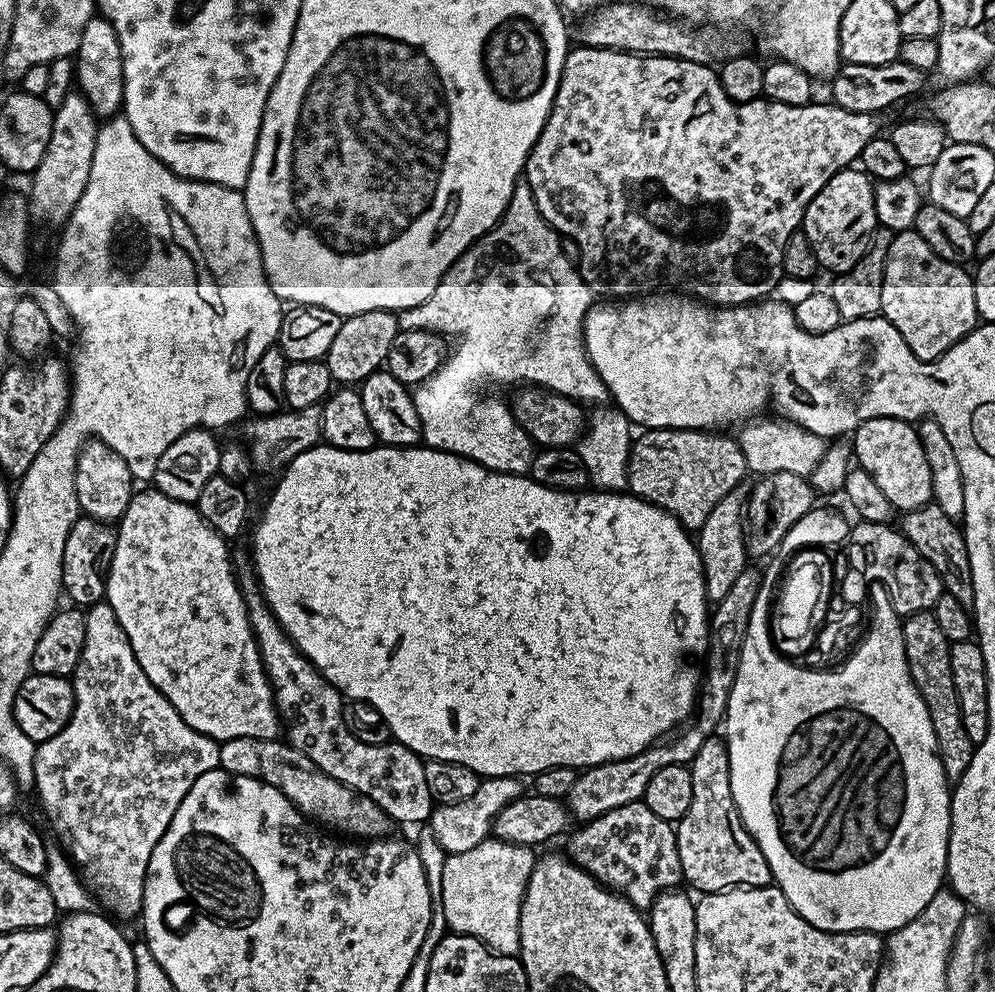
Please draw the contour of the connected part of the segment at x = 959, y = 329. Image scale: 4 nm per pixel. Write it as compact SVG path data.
M914 230L895 233L886 254L880 312L906 338L906 346L918 359L936 360L978 323L973 273L967 267L946 262L946 258L938 258Z

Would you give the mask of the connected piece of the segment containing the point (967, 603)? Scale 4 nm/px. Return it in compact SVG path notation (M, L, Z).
M934 502L903 513L902 519L904 521L898 524L899 531L911 542L914 550L922 554L922 558L926 558L934 566L934 570L938 570L938 578L944 583L945 592L954 594L954 598L958 598L958 602L962 602L964 608L971 609L974 602L974 586L963 527Z

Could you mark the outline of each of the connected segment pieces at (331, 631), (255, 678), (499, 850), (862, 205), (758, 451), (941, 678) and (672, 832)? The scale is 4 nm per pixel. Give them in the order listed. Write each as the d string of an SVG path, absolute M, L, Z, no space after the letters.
M321 442L321 443L319 443L319 444L317 444L317 445L316 445L316 447L315 447L315 448L311 448L311 449L310 449L310 450L306 450L306 451L305 451L305 452L303 452L303 453L302 453L302 454L298 454L298 458L294 458L294 459L293 459L293 460L292 460L292 461L291 461L291 462L289 462L289 464L288 464L288 467L287 467L287 468L285 468L285 469L283 469L283 471L281 471L281 472L280 472L280 473L279 473L279 476L280 476L280 481L278 481L278 482L277 482L277 484L276 484L276 489L274 489L274 490L273 490L273 492L272 492L272 497L270 497L270 498L269 498L269 500L268 500L268 505L266 505L266 506L265 506L265 508L264 508L264 513L262 513L262 514L261 514L261 516L260 516L260 521L258 521L258 522L257 522L257 524L256 524L256 529L254 529L254 530L253 530L253 532L252 532L252 564L253 564L253 566L252 566L252 565L251 565L251 567L252 567L252 568L253 568L253 569L254 569L254 575L255 575L255 578L256 578L256 582L257 582L257 584L259 584L259 586L260 586L260 590L261 590L261 592L263 592L263 593L264 593L264 599L265 599L265 600L267 600L267 602L268 602L268 609L269 609L269 610L271 610L271 611L272 611L272 613L274 613L274 614L275 614L275 615L276 615L276 620L277 620L277 622L278 622L278 623L279 623L279 624L281 624L281 626L282 626L282 627L284 627L284 632L285 632L285 634L287 634L287 636L289 636L289 638L291 638L291 639L292 639L292 641L294 641L294 642L295 642L295 644L296 644L296 647L297 647L297 648L299 648L299 649L300 649L300 652L301 652L301 654L302 654L302 655L303 655L303 656L305 656L305 657L306 657L306 659L308 659L308 660L309 660L309 661L310 661L310 662L311 662L311 664L313 664L313 666L315 666L315 668L316 668L316 669L318 669L318 670L319 670L319 672L320 672L320 673L321 673L321 674L323 674L323 675L324 675L324 677L325 677L325 678L326 678L326 679L328 679L328 681L329 681L329 682L330 682L330 683L331 683L331 684L332 684L332 685L333 685L333 686L334 686L334 687L336 687L336 689L338 689L338 690L339 690L339 692L340 692L340 695L341 695L341 696L343 696L343 697L345 697L345 698L347 698L347 699L349 699L349 700L365 700L365 701L366 701L366 702L370 702L370 706L374 706L374 710L378 710L378 714L382 714L382 718L386 718L386 726L390 726L390 730L391 730L391 731L392 731L392 740L393 740L393 741L395 741L395 743L397 743L397 744L401 744L401 745L402 745L402 746L406 746L406 747L407 747L407 748L408 748L408 749L410 749L410 751L412 751L412 753L413 753L413 754L414 754L414 755L416 755L416 756L419 756L419 757L421 757L421 758L423 758L423 759L424 759L424 760L441 760L441 761L442 761L442 762L458 762L458 766L470 766L470 770L474 770L474 771L475 771L475 772L476 772L476 773L478 773L478 774L479 774L479 776L481 776L481 778L487 778L487 777L490 777L490 776L515 776L515 777L517 777L517 778L525 778L525 777L524 777L524 776L528 776L528 778L535 778L535 777L536 777L536 775L538 775L538 774L539 774L539 772L541 772L541 771L542 771L542 770L550 770L550 766L570 766L570 767L571 767L571 768L575 768L575 769L577 769L577 770L583 770L583 769L585 769L585 768L593 768L593 766L595 766L595 764L605 764L605 763L606 763L606 762L614 762L614 761L615 761L615 760L621 760L621 759L622 759L622 758L630 758L630 757L631 757L631 756L633 756L633 755L634 755L634 754L638 754L638 753L639 753L639 752L641 752L641 751L642 751L642 750L646 750L646 749L647 749L647 748L648 748L648 747L649 747L649 746L650 746L650 745L652 745L652 744L654 744L654 743L657 743L657 742L659 742L659 741L661 741L661 740L663 740L663 739L665 739L665 737L667 737L667 736L668 736L668 735L669 735L669 733L671 733L671 732L672 732L672 731L673 731L673 729L675 729L675 728L676 728L676 727L677 727L677 726L680 726L680 725L683 725L683 724L684 724L684 723L685 723L685 721L687 721L687 720L688 720L688 719L689 719L689 717L691 717L691 716L692 716L692 715L693 715L693 712L694 712L694 709L695 709L695 707L696 707L696 705L697 705L697 703L698 703L698 693L699 693L699 690L700 690L700 686L701 686L701 683L702 683L702 672L701 672L701 669L700 669L700 668L699 668L699 667L697 667L697 665L696 665L696 668L697 668L697 669L696 669L696 668L695 668L695 666L694 666L694 665L692 665L692 663L694 663L694 662L695 662L695 660L696 660L696 656L697 656L697 660L698 660L698 658L700 658L700 657L703 657L703 656L704 656L704 655L705 655L705 652L706 652L706 649L707 649L707 647L708 647L708 625L709 625L709 623L710 623L710 601L709 601L709 599L708 599L708 595L707 595L707 594L706 594L706 590L705 590L705 589L704 589L704 571L703 571L703 570L702 570L702 562L701 562L701 561L700 561L700 549L699 549L699 547L698 547L698 544L697 544L697 541L696 541L696 540L695 540L695 539L693 539L693 537L692 537L692 540L691 540L691 538L690 538L690 537L688 537L688 536L691 536L691 535L690 535L690 532L689 532L689 529L686 529L686 528L684 528L684 527L682 527L682 525L680 525L680 523L679 523L679 522L678 522L678 518L674 518L674 517L673 517L673 516L672 516L672 515L671 515L671 514L669 514L669 512L667 512L667 511L666 511L666 510L662 510L662 509L661 509L661 508L659 508L659 507L658 507L658 506L654 506L654 505L653 505L653 504L651 504L651 503L650 503L650 502L646 502L646 501L645 501L645 500L639 500L639 499L638 499L638 498L637 498L637 497L636 497L636 496L634 496L634 495L631 495L631 494L625 494L625 493L624 493L624 492L623 492L623 491L618 491L618 492L605 492L605 491L603 491L603 490L585 490L585 491L582 491L582 492L563 492L563 491L562 491L562 490L554 490L554 489L553 489L553 488L547 488L547 487L546 487L546 486L542 486L542 485L541 485L541 484L539 484L539 483L538 483L538 482L534 482L534 481L533 481L533 480L532 480L532 478L531 478L531 475L528 475L528 474L525 474L525 475L516 475L516 474L514 474L514 473L500 473L500 472L498 472L498 471L492 471L492 470L490 470L490 469L488 469L488 468L487 468L487 467L486 467L486 466L484 466L484 465L480 465L480 464L479 464L479 462L478 462L478 461L474 461L474 460L468 460L468 459L467 459L467 458L466 458L466 457L464 457L464 456L457 456L457 455L456 455L456 454L454 454L454 453L450 453L450 452L441 452L441 451L440 451L440 450L438 450L438 449L436 449L436 448L430 448L430 447L427 447L427 446L417 446L417 447L415 447L415 448L389 448L389 447L387 447L387 446L377 446L377 447L374 447L374 448L371 448L371 449L370 449L370 450L342 450L342 449L341 449L341 448L335 448L335 447L334 447L334 445L333 445L333 444L325 444L325 443L323 443L323 442Z
M144 486L141 490L133 491L130 506L126 506L124 515L118 521L116 533L116 545L114 546L114 558L110 562L108 581L104 591L106 603L118 614L118 622L122 622L122 630L126 630L126 638L134 650L134 658L138 658L138 666L154 682L154 686L178 710L178 714L194 730L206 734L214 741L223 742L230 738L266 738L277 739L282 732L282 717L276 711L276 702L272 694L272 683L268 681L268 675L264 669L264 663L258 650L258 642L252 633L248 607L244 601L244 594L240 591L240 581L237 573L232 573L232 556L228 553L229 541L219 536L198 514L195 504L178 502L174 498L166 498L154 486Z
M489 838L470 850L445 855L444 865L440 868L438 908L444 911L444 920L452 927L449 929L462 936L478 938L501 956L516 956L520 950L520 903L524 900L524 888L538 859L537 853L532 852L535 851L526 844Z
M849 166L834 174L834 178L814 194L810 206L806 206L802 230L806 238L810 238L810 246L814 246L820 268L829 268L832 274L839 274L850 270L850 266L866 254L877 227L874 181L859 167Z
M758 418L748 423L745 423L741 428L740 433L737 433L736 439L739 442L740 448L743 450L743 457L746 458L749 471L756 475L768 475L770 473L792 473L808 478L816 469L819 461L822 460L828 444L825 437L816 435L813 432L806 431L792 421L787 421L783 418L772 418L776 420L764 420Z
M930 611L903 617L902 646L906 650L906 666L910 670L910 678L922 702L926 702L930 726L934 726L936 752L940 755L944 776L949 782L960 780L962 774L966 774L966 766L970 766L974 745L970 742L970 734L966 734L966 726L962 726L958 690L954 690L954 670L950 670L952 645L938 627L938 618L934 618Z
M642 802L618 806L618 810L610 810L579 827L567 837L567 855L605 888L625 896L634 907L651 909L662 893L673 891L679 885L676 883L681 883L676 829L669 821L658 818L650 806Z

